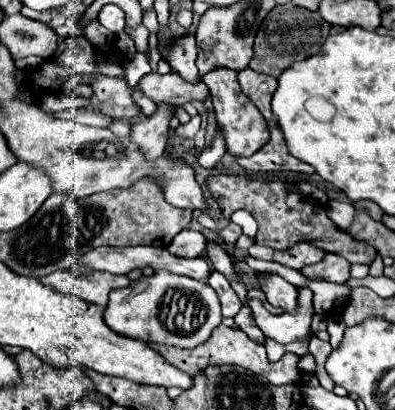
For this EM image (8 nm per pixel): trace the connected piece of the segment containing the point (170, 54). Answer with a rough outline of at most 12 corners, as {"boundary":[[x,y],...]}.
{"boundary":[[194,35],[158,45],[188,83],[200,83]]}

